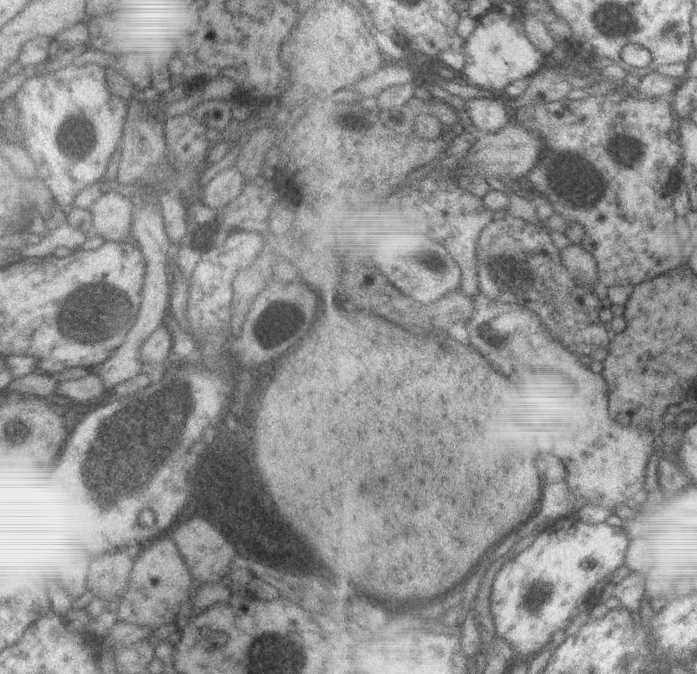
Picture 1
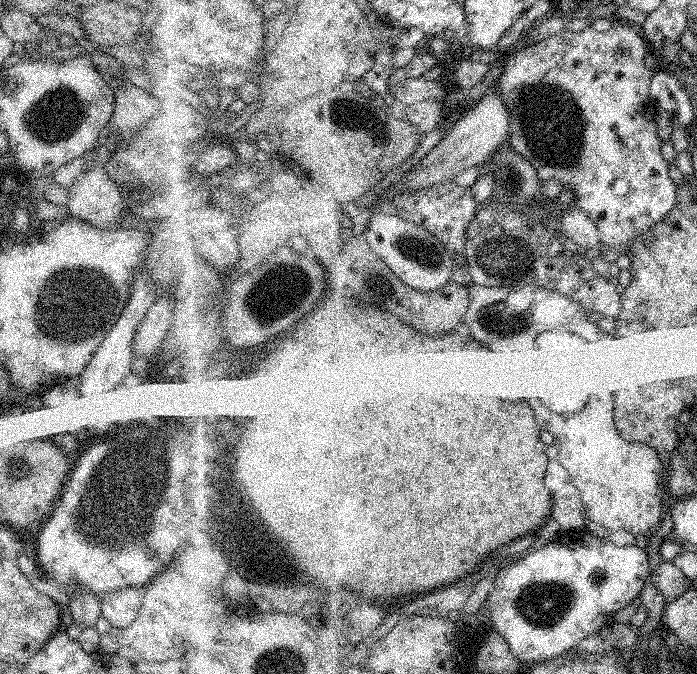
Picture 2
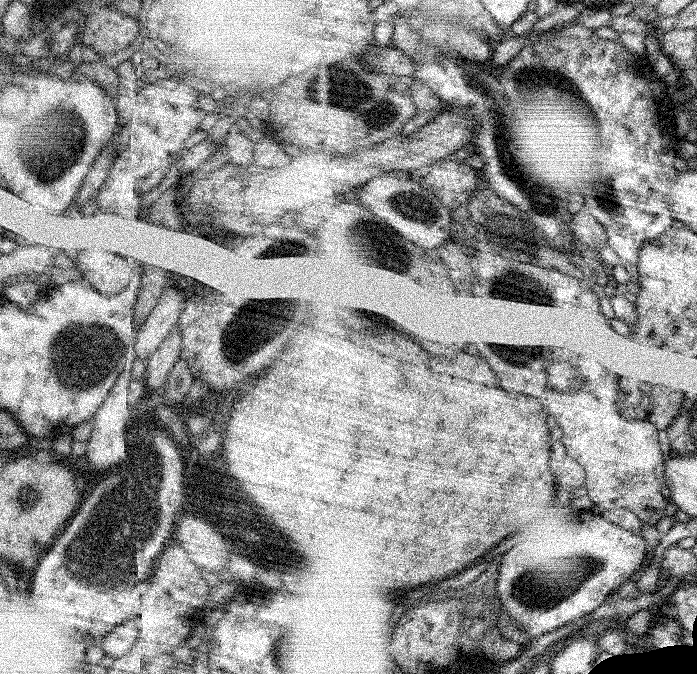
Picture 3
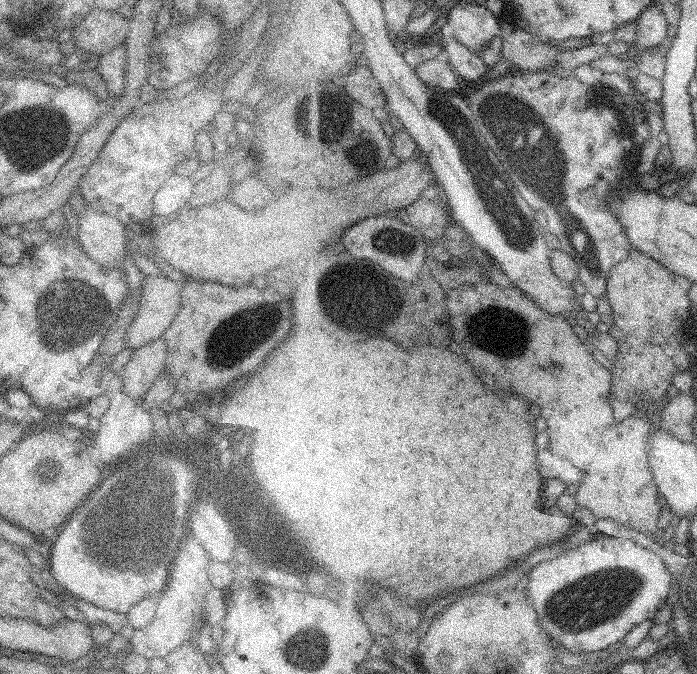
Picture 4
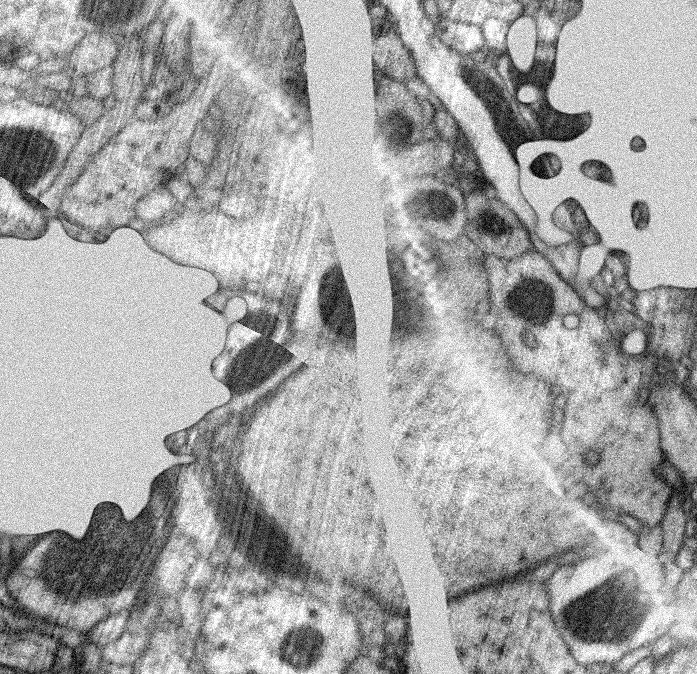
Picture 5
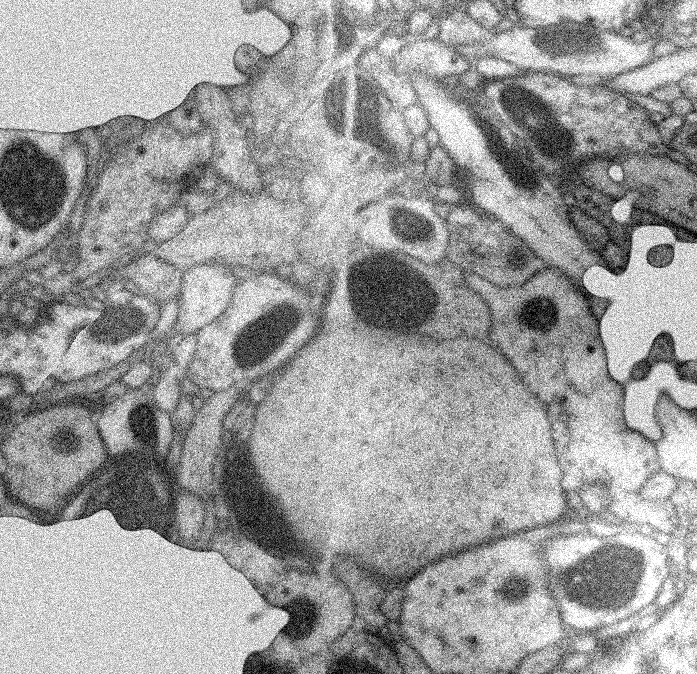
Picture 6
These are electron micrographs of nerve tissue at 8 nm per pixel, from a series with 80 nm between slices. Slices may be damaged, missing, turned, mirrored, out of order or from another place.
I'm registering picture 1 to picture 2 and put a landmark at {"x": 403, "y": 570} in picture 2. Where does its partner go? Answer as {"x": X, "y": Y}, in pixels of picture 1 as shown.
{"x": 414, "y": 579}

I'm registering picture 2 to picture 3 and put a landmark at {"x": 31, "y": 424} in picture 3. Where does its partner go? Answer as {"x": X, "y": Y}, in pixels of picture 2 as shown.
{"x": 16, "y": 382}

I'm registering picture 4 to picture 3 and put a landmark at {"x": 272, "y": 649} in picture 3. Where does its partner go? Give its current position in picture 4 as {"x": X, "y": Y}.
{"x": 276, "y": 653}

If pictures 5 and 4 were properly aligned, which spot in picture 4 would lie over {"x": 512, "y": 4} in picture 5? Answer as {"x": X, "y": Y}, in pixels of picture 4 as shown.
{"x": 480, "y": 35}

